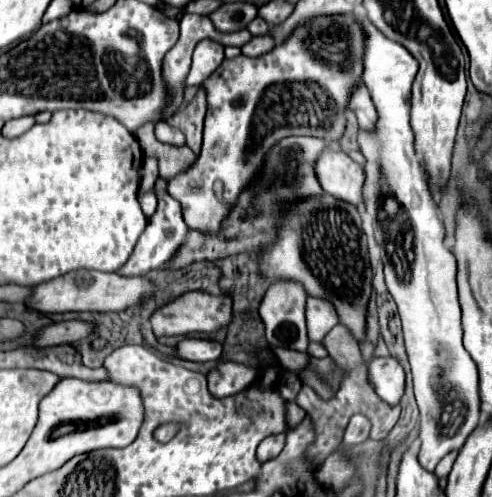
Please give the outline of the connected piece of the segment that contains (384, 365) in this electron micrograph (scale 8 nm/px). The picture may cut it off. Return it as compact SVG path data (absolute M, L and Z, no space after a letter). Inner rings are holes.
M376 357L370 361L370 369L374 369L374 387L378 389L378 395L392 405L398 405L404 395L404 371L398 361L392 357Z

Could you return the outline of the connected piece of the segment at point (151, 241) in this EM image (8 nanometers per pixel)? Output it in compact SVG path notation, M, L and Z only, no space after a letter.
M158 181L156 183L156 195L158 195L158 205L155 213L148 219L147 226L144 233L140 235L134 251L132 251L132 259L128 259L128 263L116 271L120 275L146 275L148 271L152 269L160 269L164 267L172 255L178 251L178 247L184 243L186 239L186 233L188 233L188 227L184 223L182 209L180 209L180 203L176 203L168 191L166 191L166 185L164 181Z

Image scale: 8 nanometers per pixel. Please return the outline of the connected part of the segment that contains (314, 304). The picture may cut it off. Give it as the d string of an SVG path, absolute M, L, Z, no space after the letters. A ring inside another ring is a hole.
M308 297L306 301L306 327L308 327L308 339L310 341L322 341L326 333L338 325L338 315L332 303L326 299Z

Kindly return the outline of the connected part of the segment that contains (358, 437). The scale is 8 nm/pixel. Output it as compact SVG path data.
M354 415L354 417L350 417L342 443L346 447L348 445L358 445L358 443L368 439L368 433L370 433L370 421L364 415Z

